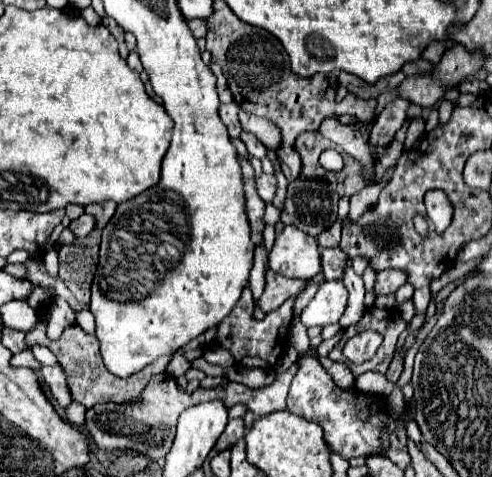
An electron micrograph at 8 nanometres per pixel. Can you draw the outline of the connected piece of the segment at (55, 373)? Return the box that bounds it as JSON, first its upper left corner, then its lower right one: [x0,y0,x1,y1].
[40,365,72,407]

